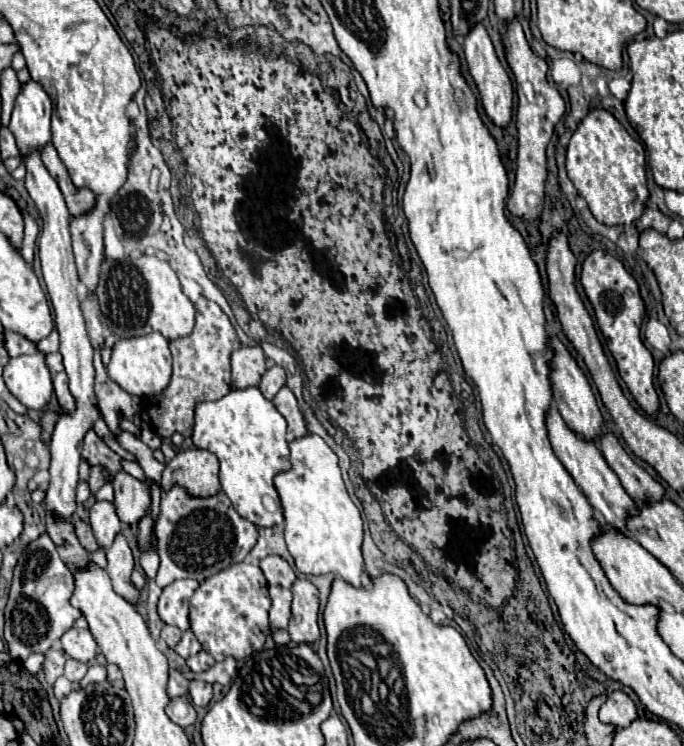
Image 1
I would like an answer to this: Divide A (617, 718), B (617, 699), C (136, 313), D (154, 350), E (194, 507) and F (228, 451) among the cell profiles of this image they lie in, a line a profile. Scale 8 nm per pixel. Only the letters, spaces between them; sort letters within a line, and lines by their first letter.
A B
C
D
E
F

